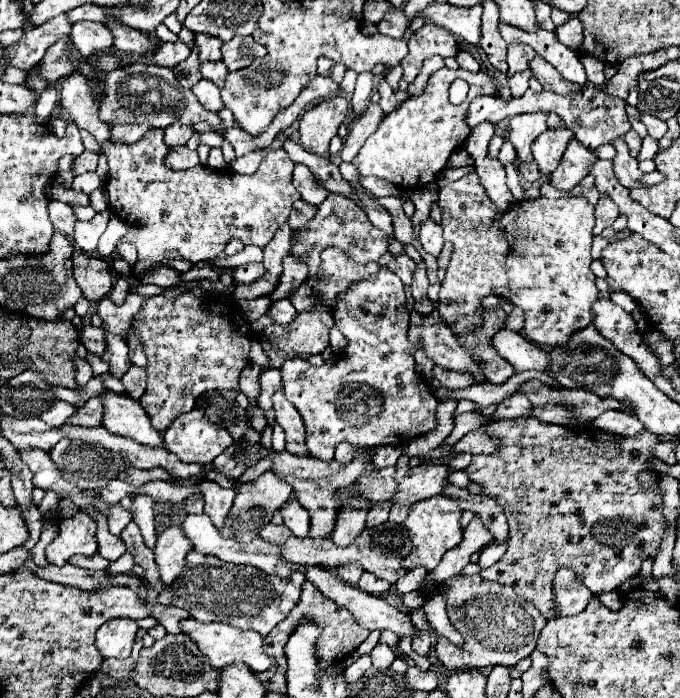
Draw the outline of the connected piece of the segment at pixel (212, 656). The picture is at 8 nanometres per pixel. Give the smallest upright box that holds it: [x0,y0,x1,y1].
[181,618,273,672]

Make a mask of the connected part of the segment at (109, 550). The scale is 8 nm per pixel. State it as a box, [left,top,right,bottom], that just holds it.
[93,519,126,562]

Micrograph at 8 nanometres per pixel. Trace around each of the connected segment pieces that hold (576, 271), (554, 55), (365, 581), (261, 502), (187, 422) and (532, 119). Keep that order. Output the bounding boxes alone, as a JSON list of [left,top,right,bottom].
[[437,172,599,348],[499,24,589,86],[357,572,391,596],[221,470,295,540],[165,408,235,464],[509,112,547,162]]

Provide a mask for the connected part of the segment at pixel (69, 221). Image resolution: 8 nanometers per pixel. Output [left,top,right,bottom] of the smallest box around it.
[49,200,77,238]

